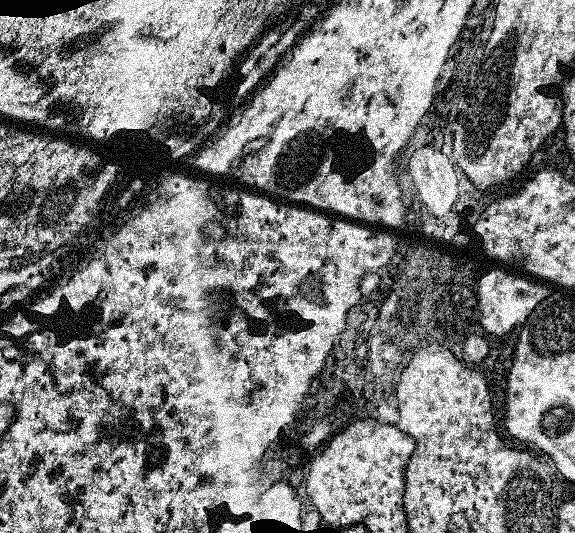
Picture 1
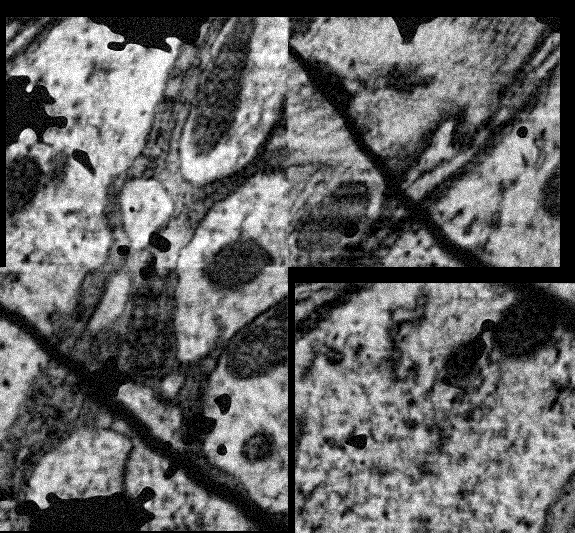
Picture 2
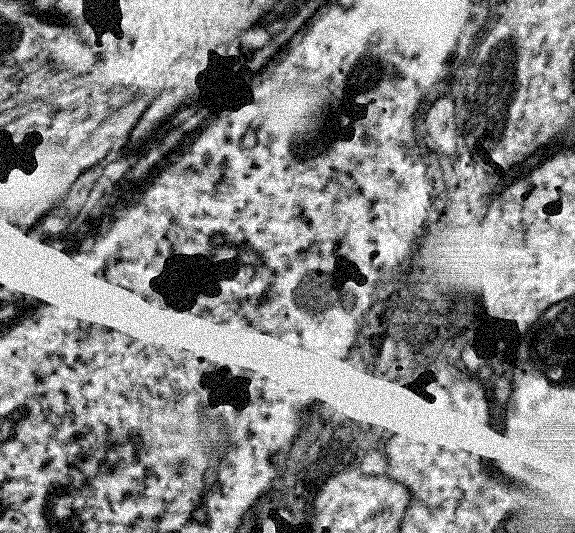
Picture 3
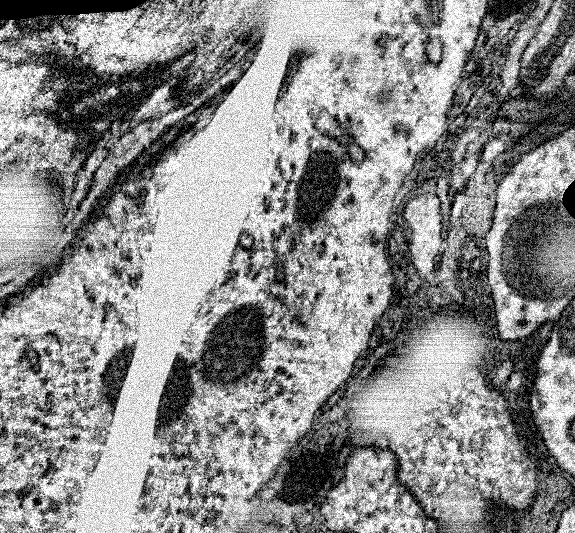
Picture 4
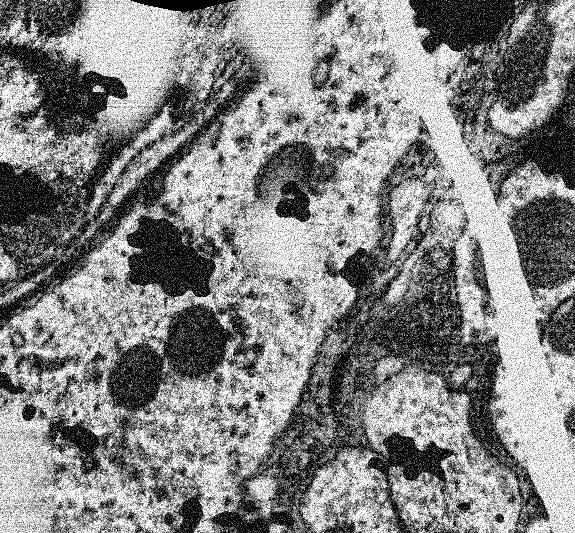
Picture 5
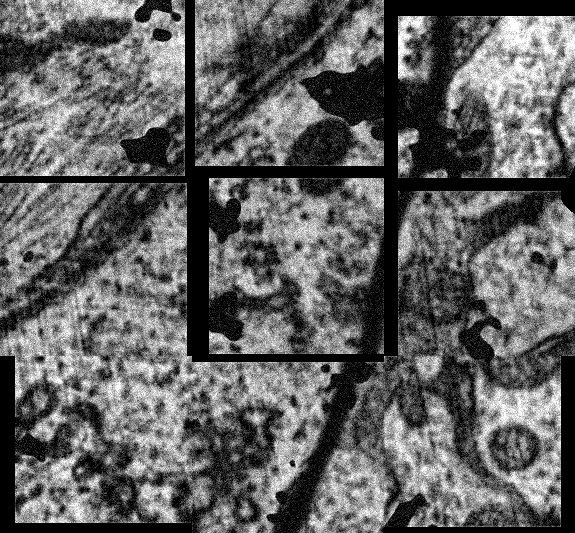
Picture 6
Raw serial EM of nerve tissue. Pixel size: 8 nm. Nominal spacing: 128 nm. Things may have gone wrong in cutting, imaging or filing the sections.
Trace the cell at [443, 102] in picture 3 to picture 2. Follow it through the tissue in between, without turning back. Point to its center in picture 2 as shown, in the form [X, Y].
[146, 209]

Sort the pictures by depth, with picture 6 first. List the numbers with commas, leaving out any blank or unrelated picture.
6, 3, 1, 2, 5, 4

